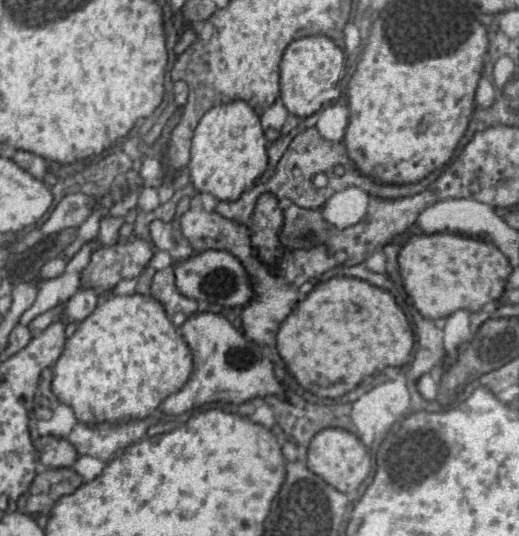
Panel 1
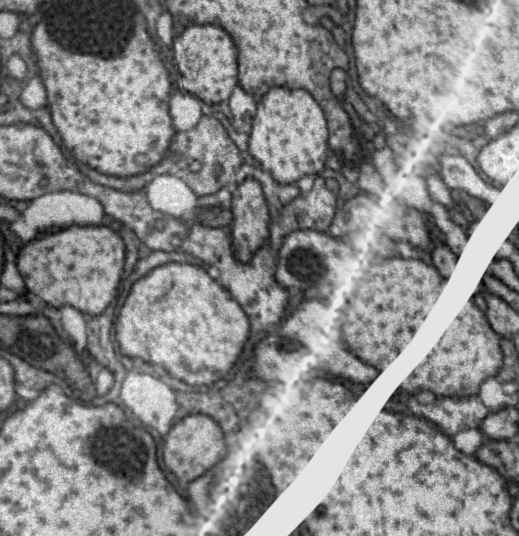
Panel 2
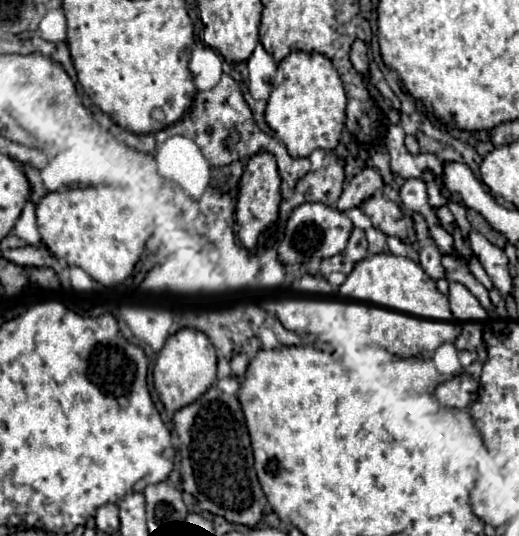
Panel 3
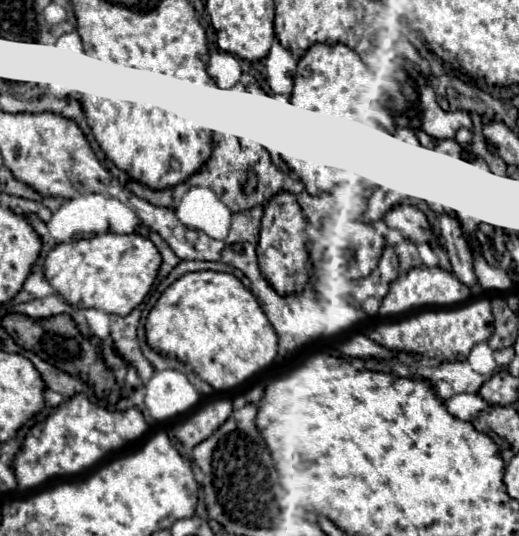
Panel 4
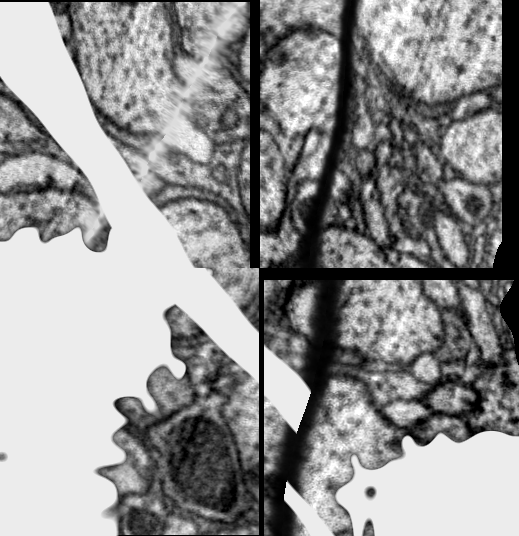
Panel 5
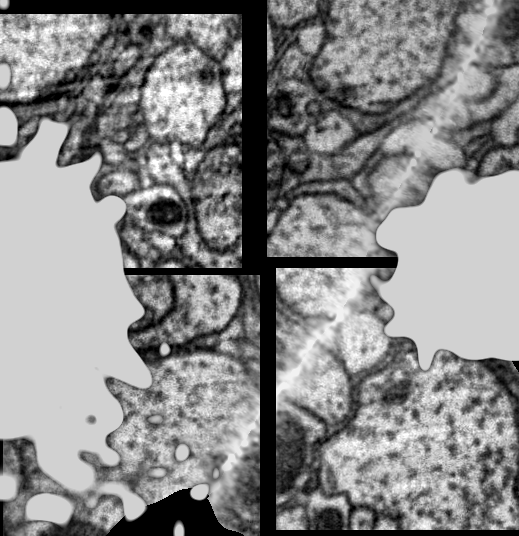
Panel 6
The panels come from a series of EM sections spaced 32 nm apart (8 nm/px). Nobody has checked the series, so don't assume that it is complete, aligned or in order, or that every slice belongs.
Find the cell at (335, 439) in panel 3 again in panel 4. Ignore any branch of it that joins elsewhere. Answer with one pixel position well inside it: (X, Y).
(376, 450)

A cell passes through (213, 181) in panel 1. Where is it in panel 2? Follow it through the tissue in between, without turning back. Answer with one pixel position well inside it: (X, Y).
(290, 137)

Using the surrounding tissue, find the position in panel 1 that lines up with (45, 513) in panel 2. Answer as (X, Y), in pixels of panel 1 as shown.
(488, 518)

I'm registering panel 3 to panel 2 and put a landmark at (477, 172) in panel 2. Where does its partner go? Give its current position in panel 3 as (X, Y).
(476, 180)

